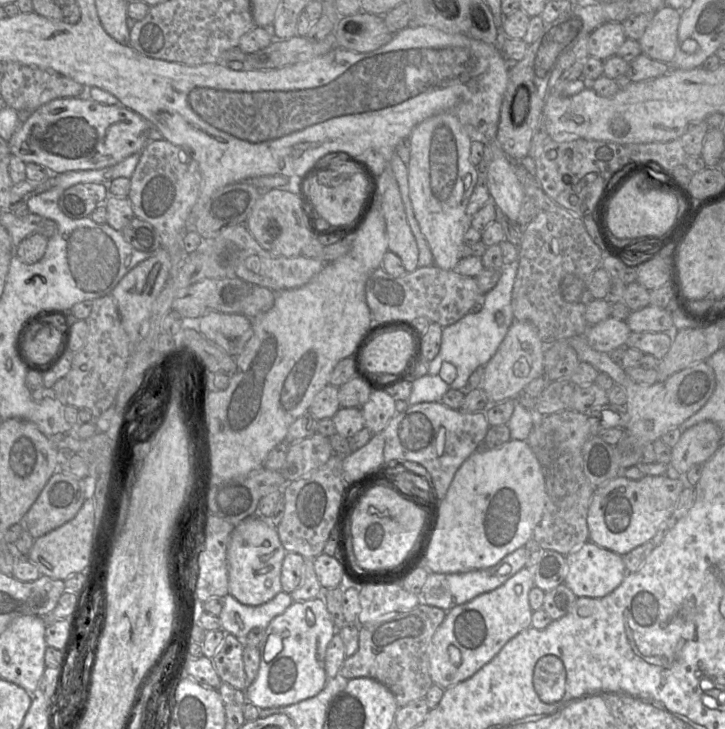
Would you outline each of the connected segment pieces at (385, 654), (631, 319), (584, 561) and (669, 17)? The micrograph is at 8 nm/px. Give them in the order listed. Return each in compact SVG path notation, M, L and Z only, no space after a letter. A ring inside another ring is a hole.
M420 603L412 609L391 612L376 621L360 625L358 650L346 657L338 675L348 680L371 678L382 683L394 695L398 707L425 699L433 686L429 674L428 648L446 613L441 608Z
M648 305L631 311L625 321L632 332L674 332L671 314L665 308Z
M587 541L566 556L568 572L564 584L577 597L601 598L617 589L627 575L621 555Z
M663 6L657 10L639 40L642 54L664 63L671 63L678 45L681 10Z

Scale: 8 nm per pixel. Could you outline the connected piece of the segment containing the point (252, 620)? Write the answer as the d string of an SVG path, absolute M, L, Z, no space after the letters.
M284 591L259 606L241 604L228 594L224 596L224 605L219 615L221 627L227 634L232 634L237 639L245 639L253 628L266 629L293 602L291 594Z

